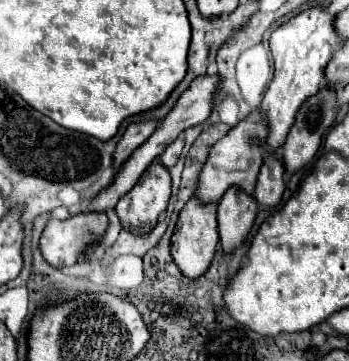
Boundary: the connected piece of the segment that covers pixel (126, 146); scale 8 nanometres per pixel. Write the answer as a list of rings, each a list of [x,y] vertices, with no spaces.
[[[157,120],[129,124],[127,130],[125,130],[125,134],[117,142],[117,148],[115,148],[115,154],[113,154],[115,166],[119,168],[125,162],[125,158],[129,158],[129,152],[133,152],[137,146],[141,146],[153,134],[155,128],[157,128]]]

